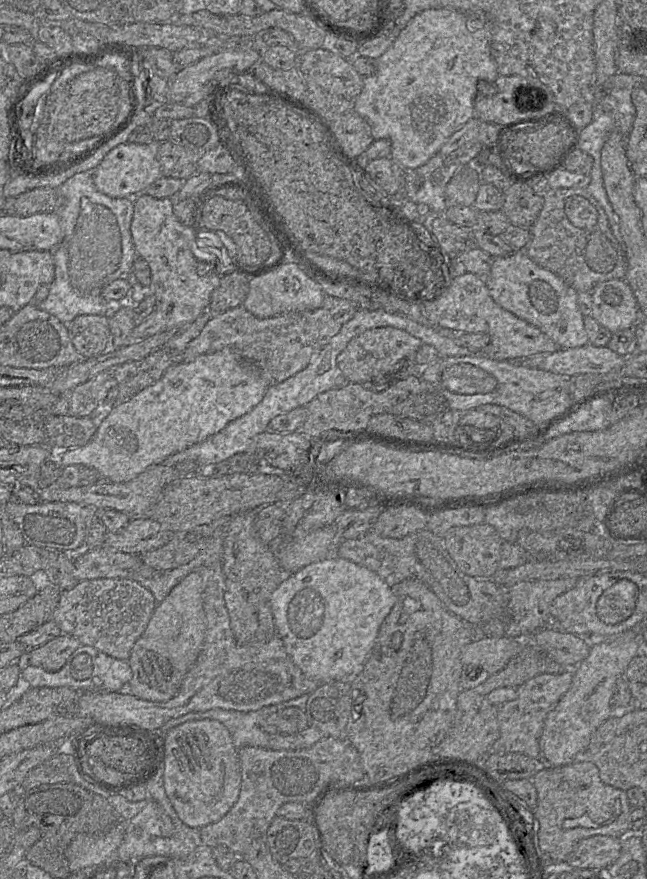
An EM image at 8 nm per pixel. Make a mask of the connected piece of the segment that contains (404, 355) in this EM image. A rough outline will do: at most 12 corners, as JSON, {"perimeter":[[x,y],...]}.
{"perimeter":[[394,327],[350,341],[337,364],[351,383],[390,385],[423,344]]}

